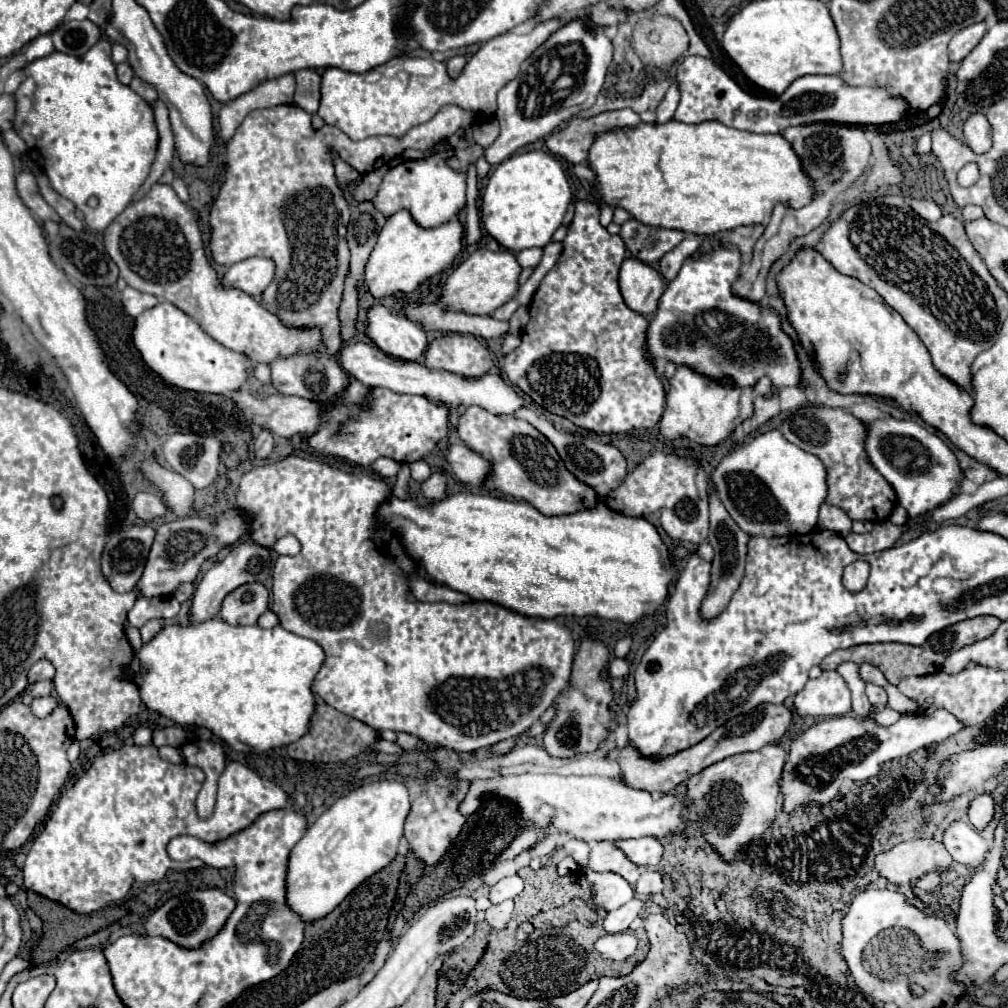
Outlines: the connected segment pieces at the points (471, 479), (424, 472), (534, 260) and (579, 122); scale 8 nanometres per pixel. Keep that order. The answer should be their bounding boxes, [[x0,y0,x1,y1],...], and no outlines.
[[445,443,491,485],[411,461,431,483],[517,247,543,269],[547,109,643,165]]

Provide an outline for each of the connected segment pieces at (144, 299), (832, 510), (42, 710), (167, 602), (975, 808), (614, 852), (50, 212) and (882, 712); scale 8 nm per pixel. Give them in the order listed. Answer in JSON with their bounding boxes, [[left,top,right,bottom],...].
[[121,287,159,317],[819,503,851,531],[31,697,57,717],[129,597,181,627],[969,793,993,829],[589,841,641,885],[17,173,61,223],[871,707,901,725]]

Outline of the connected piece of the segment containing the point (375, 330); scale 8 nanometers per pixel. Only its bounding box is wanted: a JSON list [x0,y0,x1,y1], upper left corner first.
[365,303,427,361]

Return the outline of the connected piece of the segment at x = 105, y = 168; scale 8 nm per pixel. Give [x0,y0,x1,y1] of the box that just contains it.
[15,39,159,231]

